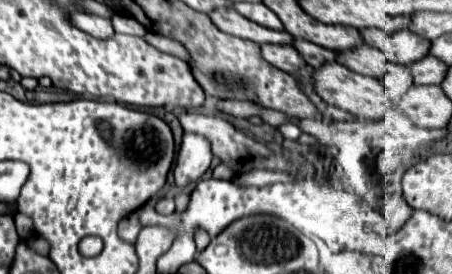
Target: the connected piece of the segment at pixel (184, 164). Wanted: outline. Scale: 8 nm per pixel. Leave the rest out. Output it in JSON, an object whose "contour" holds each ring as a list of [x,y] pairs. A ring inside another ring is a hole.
{"contour":[[[185,133],[177,161],[175,161],[175,169],[173,169],[175,185],[179,189],[183,189],[183,187],[199,181],[201,175],[209,169],[211,159],[213,159],[213,155],[211,155],[209,141],[195,133]]]}

